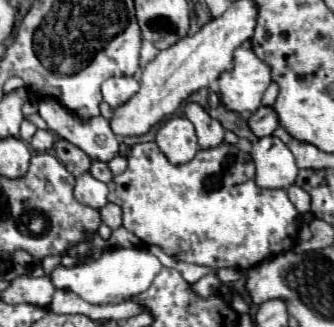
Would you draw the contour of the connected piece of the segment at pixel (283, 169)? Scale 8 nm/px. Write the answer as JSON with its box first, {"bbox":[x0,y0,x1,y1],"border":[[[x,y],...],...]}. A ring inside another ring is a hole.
{"bbox":[251,135,297,189],"border":[[[269,135],[253,143],[251,149],[253,163],[257,167],[257,185],[265,189],[287,189],[297,179],[295,157],[289,147]]]}

